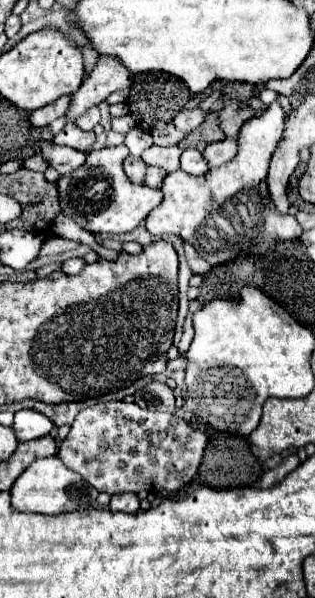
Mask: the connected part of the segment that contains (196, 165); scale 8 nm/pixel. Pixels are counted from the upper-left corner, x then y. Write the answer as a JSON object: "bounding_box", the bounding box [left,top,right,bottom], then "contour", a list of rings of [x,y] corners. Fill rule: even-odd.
{"bounding_box":[180,149,210,177],"contour":[[[184,149],[182,151],[182,157],[180,157],[180,165],[186,173],[194,175],[194,177],[200,177],[200,175],[206,175],[210,165],[206,161],[206,157],[198,151],[198,149]]]}

